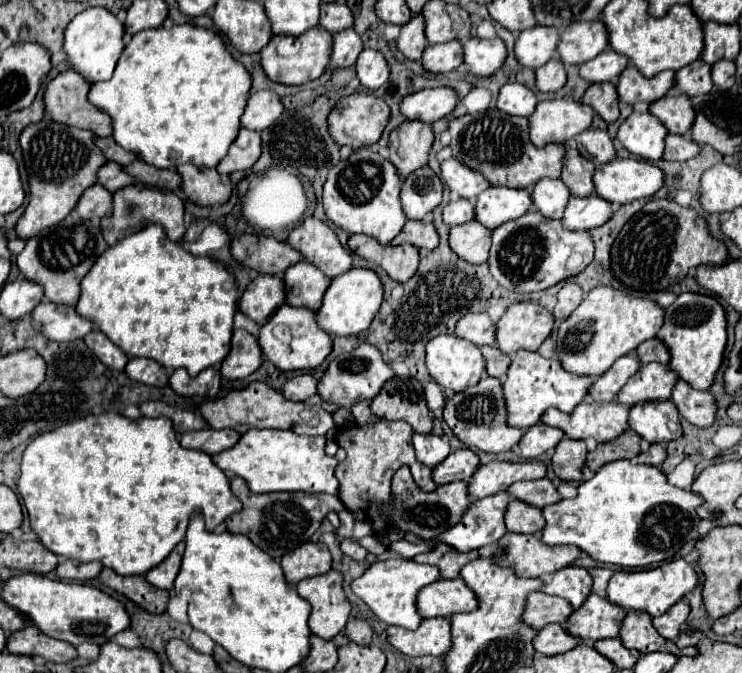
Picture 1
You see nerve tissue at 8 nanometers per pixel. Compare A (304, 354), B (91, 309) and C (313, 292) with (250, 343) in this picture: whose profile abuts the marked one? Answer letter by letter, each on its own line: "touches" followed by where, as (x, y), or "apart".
A: touches (259, 347)
B: touches (229, 349)
C: apart

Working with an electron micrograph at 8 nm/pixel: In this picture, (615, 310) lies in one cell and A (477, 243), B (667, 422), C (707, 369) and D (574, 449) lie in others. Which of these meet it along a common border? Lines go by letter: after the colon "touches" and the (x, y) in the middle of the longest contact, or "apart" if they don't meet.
A: apart
B: apart
C: touches (662, 324)
D: apart

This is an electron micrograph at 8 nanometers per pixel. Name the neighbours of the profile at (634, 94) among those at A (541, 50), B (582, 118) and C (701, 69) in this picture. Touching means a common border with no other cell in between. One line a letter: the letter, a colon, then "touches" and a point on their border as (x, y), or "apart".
A: apart
B: apart
C: touches (673, 81)

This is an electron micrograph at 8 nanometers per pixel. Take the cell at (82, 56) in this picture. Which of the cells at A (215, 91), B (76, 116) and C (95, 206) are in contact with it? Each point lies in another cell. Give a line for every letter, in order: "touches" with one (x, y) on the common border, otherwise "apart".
A: touches (114, 68)
B: touches (80, 74)
C: apart

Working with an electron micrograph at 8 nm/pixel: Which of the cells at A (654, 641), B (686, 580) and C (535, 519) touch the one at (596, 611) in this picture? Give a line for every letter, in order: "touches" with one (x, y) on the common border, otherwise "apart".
A: touches (622, 623)
B: touches (615, 603)
C: apart

